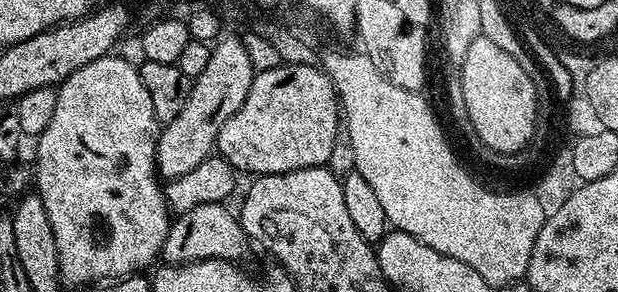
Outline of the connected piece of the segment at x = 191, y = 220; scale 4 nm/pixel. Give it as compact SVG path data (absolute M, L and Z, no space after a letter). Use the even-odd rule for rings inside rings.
M204 202L204 206L195 206L187 212L177 213L166 235L161 259L170 266L195 264L201 260L243 262L248 259L252 241L242 229L237 215L233 211L229 212L226 207L225 203Z

